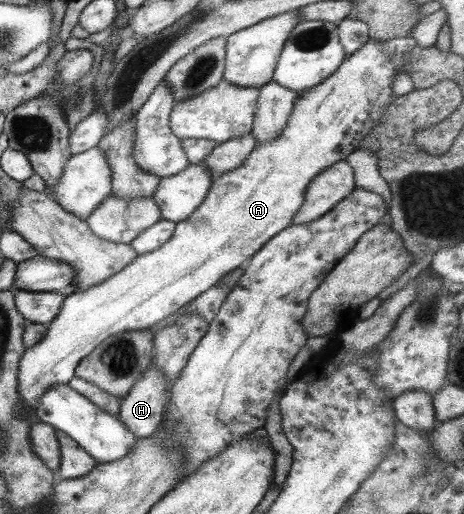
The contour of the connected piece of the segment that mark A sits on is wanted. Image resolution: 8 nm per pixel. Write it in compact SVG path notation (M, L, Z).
M369 38L361 47L353 50L344 60L341 65L327 78L325 78L319 85L310 87L304 94L301 94L294 101L291 114L289 115L289 121L285 123L285 127L281 129L281 135L267 141L267 143L261 143L259 147L255 147L252 153L246 157L245 161L240 166L221 173L219 176L214 177L211 186L209 187L205 199L197 206L197 209L193 211L192 215L186 217L183 221L178 221L174 224L174 230L171 237L159 249L155 249L151 253L145 253L143 255L137 255L129 265L125 265L117 273L109 276L106 280L101 281L100 284L92 285L90 288L84 289L80 292L67 293L61 305L57 315L52 317L52 320L46 324L46 335L41 338L35 345L25 348L21 353L18 368L17 368L17 394L19 394L20 405L22 409L28 411L28 415L33 417L33 411L36 409L38 399L41 398L41 394L45 394L45 390L49 390L54 385L67 384L68 381L74 376L74 369L77 367L79 360L84 358L97 344L103 342L109 336L114 336L116 333L124 331L135 330L147 330L152 325L159 323L162 319L169 317L172 313L175 313L180 307L183 307L186 303L195 299L198 295L201 295L206 289L215 285L221 276L224 276L229 271L233 271L237 266L244 266L246 262L255 254L262 245L276 233L279 233L282 229L289 226L292 223L293 217L297 213L297 210L303 205L305 196L305 188L309 186L309 183L313 181L318 173L324 170L324 168L333 165L339 161L345 160L345 157L353 150L357 150L357 144L361 138L365 138L371 128L375 128L379 122L381 122L381 116L385 114L386 107L392 102L395 94L391 85L393 85L393 77L397 75L398 69L393 65L392 59L386 54L382 41Z

